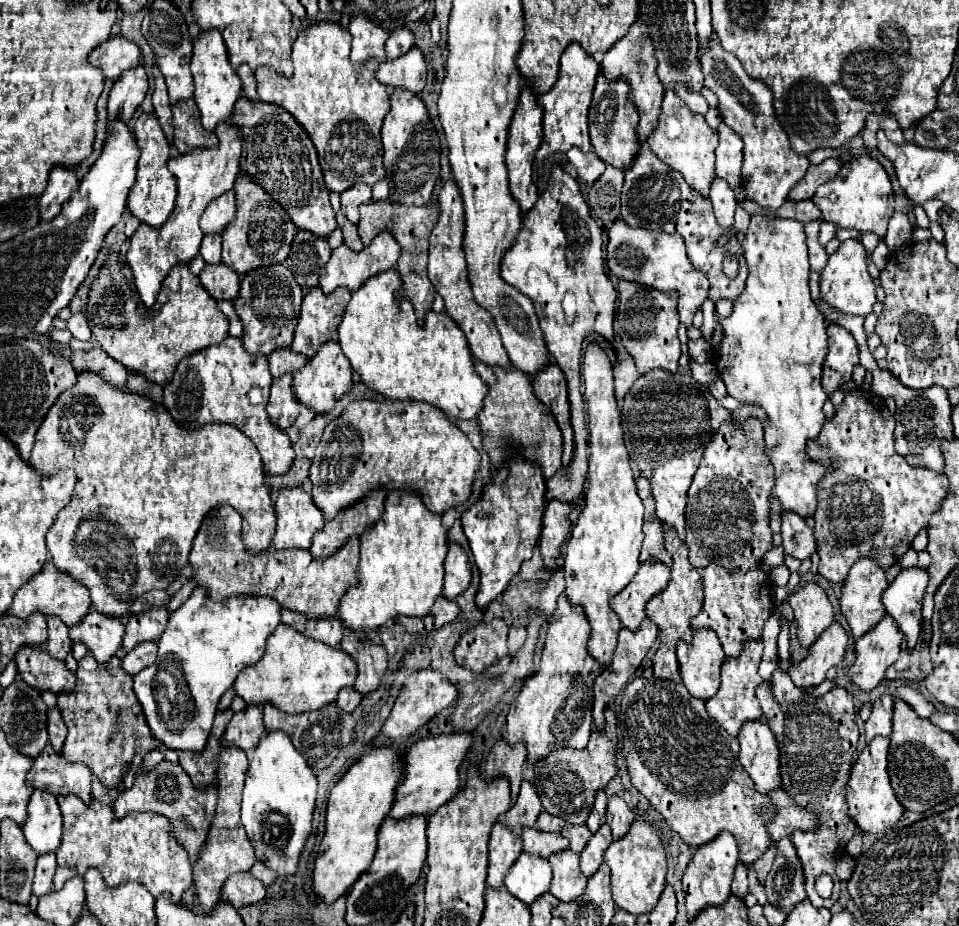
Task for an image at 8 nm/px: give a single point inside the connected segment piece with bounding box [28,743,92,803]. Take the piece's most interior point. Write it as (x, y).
(50, 771)

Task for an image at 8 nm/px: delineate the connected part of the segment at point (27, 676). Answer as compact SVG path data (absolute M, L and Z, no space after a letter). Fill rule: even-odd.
M22 647L16 653L16 665L20 677L36 689L60 693L76 687L76 673L72 673L62 659L52 659L44 647Z

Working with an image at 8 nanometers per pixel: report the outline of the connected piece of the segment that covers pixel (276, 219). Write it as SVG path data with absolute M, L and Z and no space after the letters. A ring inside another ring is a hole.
M240 171L234 183L236 191L236 219L222 231L222 259L236 273L248 273L258 267L268 267L272 263L282 263L288 253L292 239L296 235L296 225L284 213L284 207L268 195L246 171Z

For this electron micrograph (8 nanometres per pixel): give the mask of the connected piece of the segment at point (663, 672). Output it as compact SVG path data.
M666 527L664 537L666 537L666 549L672 557L672 575L670 575L668 587L664 591L660 591L660 595L654 595L652 601L648 601L646 613L648 613L648 619L652 619L660 629L660 633L658 633L660 647L656 649L654 659L652 659L654 675L680 683L682 679L680 679L680 669L678 669L678 661L676 661L676 641L678 639L684 639L684 641L692 639L690 617L694 617L702 607L704 585L702 585L702 575L688 561L686 543L676 535L676 531L672 531L672 527Z

